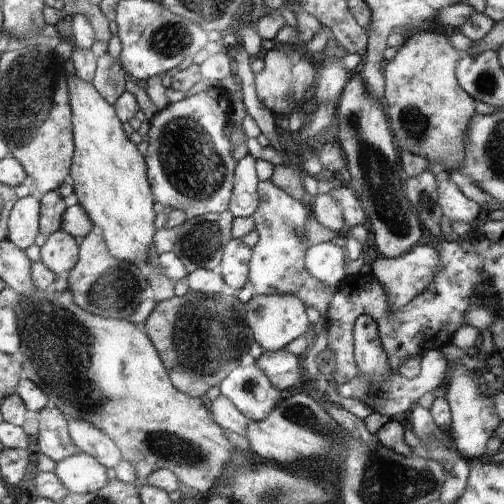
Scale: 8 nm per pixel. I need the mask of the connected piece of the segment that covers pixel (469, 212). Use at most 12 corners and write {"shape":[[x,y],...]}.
{"shape":[[435,170],[440,205],[450,220],[472,222],[483,206]]}

